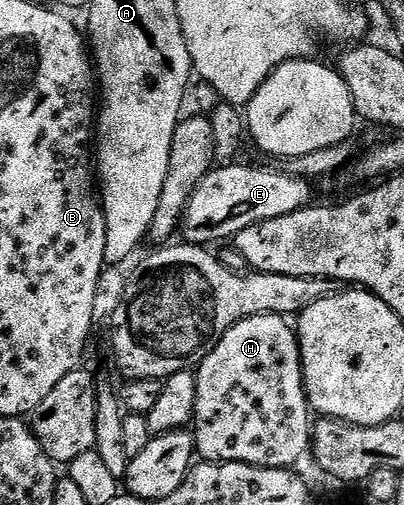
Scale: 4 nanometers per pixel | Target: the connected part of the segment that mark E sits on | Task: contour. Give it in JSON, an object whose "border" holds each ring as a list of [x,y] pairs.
{"border":[[[221,164],[210,170],[189,198],[181,234],[190,245],[207,246],[209,242],[221,242],[224,238],[236,239],[237,234],[243,232],[243,228],[251,228],[251,224],[275,220],[310,205],[313,190],[306,179],[294,178],[288,172],[280,174],[265,166],[237,165]]]}

